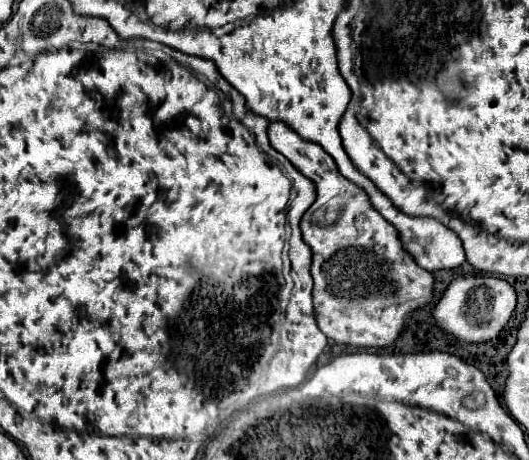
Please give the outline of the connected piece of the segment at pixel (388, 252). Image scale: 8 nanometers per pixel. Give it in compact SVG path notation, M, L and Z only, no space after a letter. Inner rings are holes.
M271 122L267 134L271 146L313 180L317 190L315 202L301 218L303 240L313 252L311 276L315 282L313 308L317 326L339 344L359 348L387 348L395 344L405 330L407 318L433 300L433 274L417 266L415 258L405 252L395 226L373 210L359 186L337 172L333 158L321 146L303 140L285 122Z

